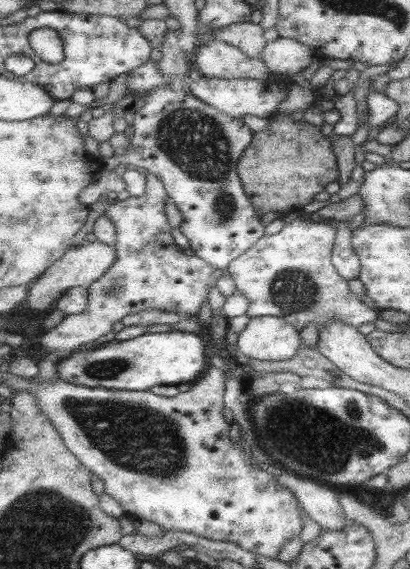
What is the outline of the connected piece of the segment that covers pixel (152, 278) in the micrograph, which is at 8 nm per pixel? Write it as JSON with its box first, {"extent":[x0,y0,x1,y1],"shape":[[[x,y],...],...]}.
{"extent":[39,174,225,353],"shape":[[[153,174],[145,176],[145,192],[139,197],[125,198],[113,204],[106,204],[104,214],[114,225],[115,239],[113,251],[115,257],[113,263],[105,271],[86,287],[86,304],[79,312],[63,317],[51,330],[47,330],[39,340],[41,351],[61,351],[69,353],[71,349],[79,345],[89,343],[105,335],[126,315],[136,317],[141,311],[158,309],[158,311],[170,311],[181,317],[195,316],[201,306],[207,302],[207,291],[214,286],[215,281],[225,272],[205,263],[201,258],[193,257],[189,252],[182,251],[171,236],[171,227],[167,224],[167,218],[163,207],[169,201],[168,195],[163,190],[162,184]]]}

